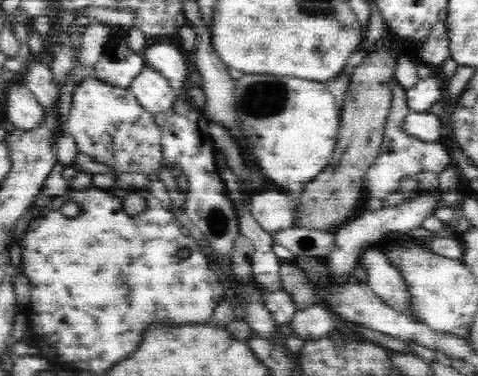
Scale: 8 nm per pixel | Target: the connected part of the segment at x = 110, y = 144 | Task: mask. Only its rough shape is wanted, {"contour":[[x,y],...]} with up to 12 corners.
{"contour":[[88,76],[65,126],[117,173],[162,167],[161,126],[130,88]]}

